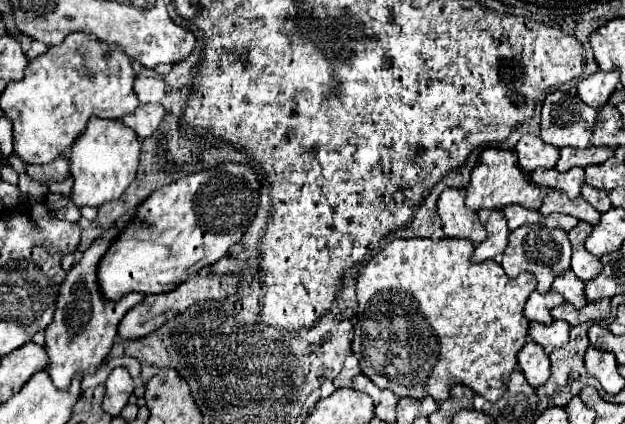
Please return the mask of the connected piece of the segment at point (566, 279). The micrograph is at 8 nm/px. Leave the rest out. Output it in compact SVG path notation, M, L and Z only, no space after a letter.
M566 270L564 274L560 274L554 284L552 284L552 290L562 294L574 308L582 308L588 300L586 300L586 294L584 294L584 282L578 280L572 270Z

